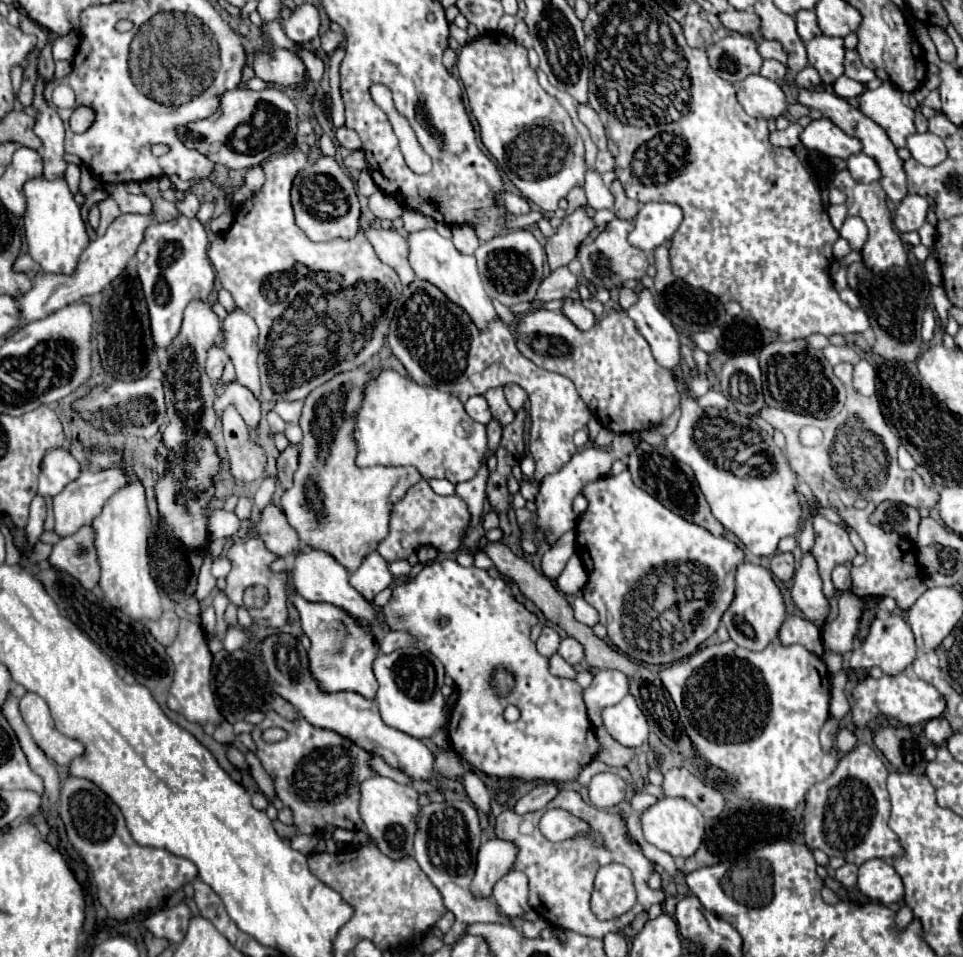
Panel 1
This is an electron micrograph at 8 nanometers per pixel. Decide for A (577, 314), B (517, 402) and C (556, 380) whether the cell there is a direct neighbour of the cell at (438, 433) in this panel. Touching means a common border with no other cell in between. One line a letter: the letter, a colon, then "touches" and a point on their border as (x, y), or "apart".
A: apart
B: apart
C: touches (437, 390)

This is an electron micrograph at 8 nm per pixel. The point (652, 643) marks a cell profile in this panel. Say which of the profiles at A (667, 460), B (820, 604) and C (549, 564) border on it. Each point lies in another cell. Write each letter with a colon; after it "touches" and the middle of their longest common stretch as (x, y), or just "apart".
A: touches (669, 508)
B: apart
C: touches (575, 541)

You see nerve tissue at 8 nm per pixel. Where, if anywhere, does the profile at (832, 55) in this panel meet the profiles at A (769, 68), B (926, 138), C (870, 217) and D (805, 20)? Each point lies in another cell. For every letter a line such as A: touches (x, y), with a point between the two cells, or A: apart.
A: apart
B: apart
C: apart
D: touches (813, 37)

